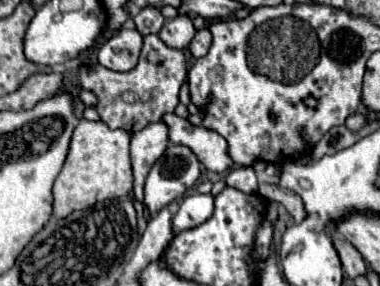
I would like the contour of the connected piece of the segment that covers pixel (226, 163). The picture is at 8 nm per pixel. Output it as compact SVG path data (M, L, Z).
M166 114L162 122L170 130L170 142L190 148L198 156L198 162L202 162L208 170L224 172L234 164L226 154L226 140L220 134L202 126L192 126L186 118L176 114Z

